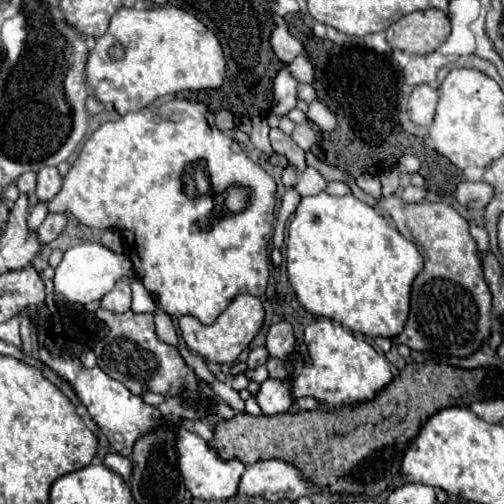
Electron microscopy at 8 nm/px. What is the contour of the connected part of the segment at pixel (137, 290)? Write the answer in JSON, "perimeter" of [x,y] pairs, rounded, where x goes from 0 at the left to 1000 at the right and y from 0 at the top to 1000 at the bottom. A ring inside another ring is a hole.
{"perimeter":[[[264,556],[260,575],[264,575],[264,603],[260,603],[264,619],[308,619],[312,615],[312,599],[308,599],[304,583],[292,579],[292,571],[280,563],[280,556]]]}

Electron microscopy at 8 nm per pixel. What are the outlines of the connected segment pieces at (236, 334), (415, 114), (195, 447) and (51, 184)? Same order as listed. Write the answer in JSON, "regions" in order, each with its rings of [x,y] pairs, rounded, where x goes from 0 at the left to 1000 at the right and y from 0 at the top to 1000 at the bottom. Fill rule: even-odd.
{"regions":[[[[474,583],[470,591],[462,591],[462,599],[435,623],[435,631],[419,647],[399,643],[387,627],[359,627],[355,651],[359,651],[359,667],[363,667],[367,683],[379,694],[403,702],[419,718],[431,718],[431,722],[454,718],[458,722],[502,679],[502,671],[518,659],[522,635],[526,635],[522,599],[510,587]]],[[[855,167],[823,171],[808,206],[812,234],[823,250],[855,250],[855,238],[863,234],[863,214],[871,202],[871,179]]],[[[363,849],[355,853],[351,865],[351,897],[355,897],[359,944],[367,952],[367,964],[387,988],[403,996],[442,996],[442,992],[466,992],[474,984],[474,944],[482,944],[486,937],[486,921],[478,913],[470,909],[442,913],[431,889],[419,889],[411,873]]],[[[81,333],[73,341],[73,393],[77,397],[105,397],[105,389],[121,373],[125,349],[113,333]]]]}

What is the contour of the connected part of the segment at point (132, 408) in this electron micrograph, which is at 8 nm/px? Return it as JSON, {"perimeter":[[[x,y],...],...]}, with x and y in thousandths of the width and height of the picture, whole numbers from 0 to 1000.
{"perimeter":[[[77,690],[81,714],[113,738],[113,746],[121,754],[133,754],[141,762],[141,770],[149,774],[153,790],[161,794],[161,802],[177,813],[181,829],[188,833],[188,841],[200,849],[200,857],[208,861],[208,869],[216,873],[216,881],[244,905],[260,901],[264,877],[276,869],[276,861],[300,853],[300,845],[308,845],[308,829],[315,825],[315,817],[288,802],[280,794],[280,786],[260,782],[236,754],[216,750],[196,726],[185,726],[177,734],[165,730],[161,714],[153,710],[137,710],[137,706],[121,706],[121,710],[105,710],[89,690]]]}

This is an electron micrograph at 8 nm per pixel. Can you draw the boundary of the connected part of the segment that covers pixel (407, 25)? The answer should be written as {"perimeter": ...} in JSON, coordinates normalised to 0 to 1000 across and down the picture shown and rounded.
{"perimeter":[[[871,16],[815,24],[768,56],[776,95],[812,107],[851,107],[867,99],[895,63],[895,40]]]}

